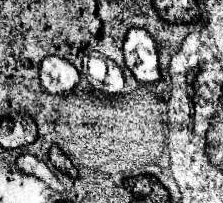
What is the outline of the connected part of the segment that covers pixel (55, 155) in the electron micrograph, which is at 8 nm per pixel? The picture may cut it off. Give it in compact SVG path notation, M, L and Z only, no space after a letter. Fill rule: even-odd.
M56 144L50 148L50 162L52 162L54 168L58 168L60 172L76 178L76 168L74 168L74 164L66 158L66 154L62 152L62 148L56 146Z

